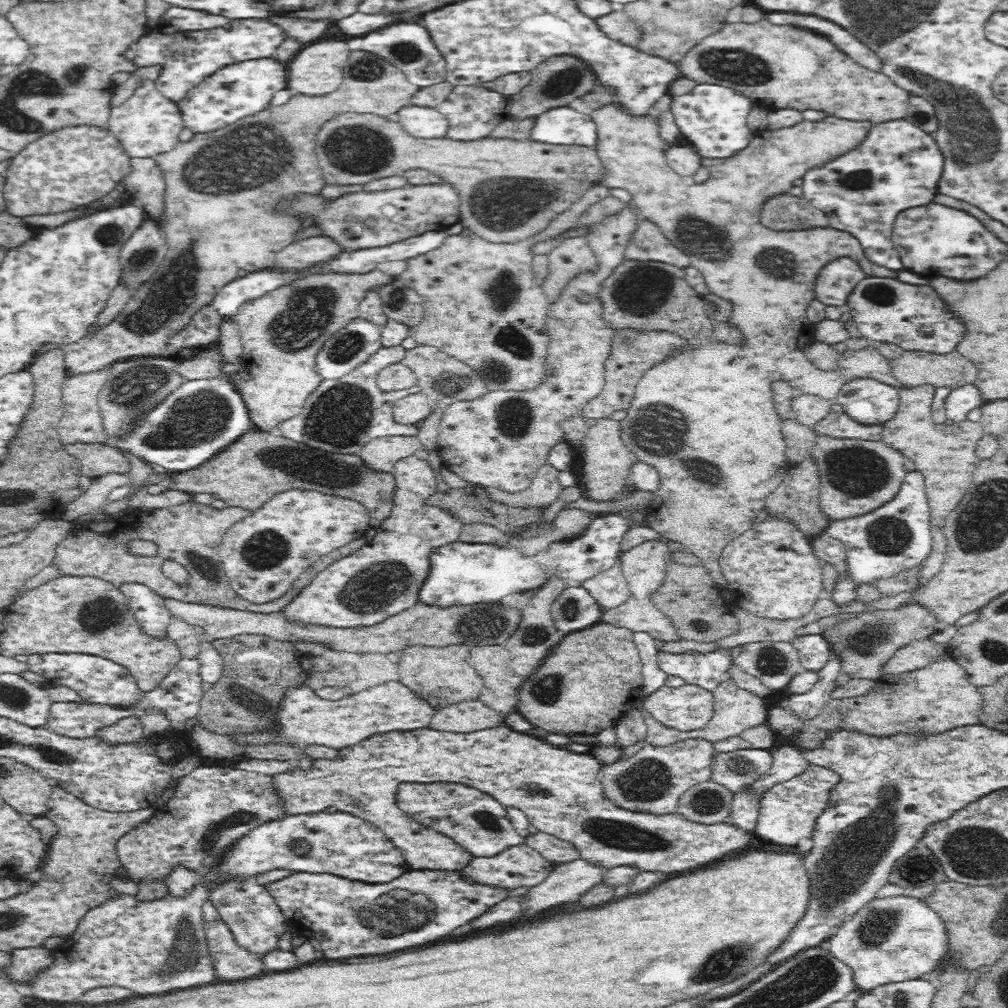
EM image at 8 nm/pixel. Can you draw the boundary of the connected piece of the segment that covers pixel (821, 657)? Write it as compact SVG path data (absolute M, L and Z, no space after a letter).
M818 634L796 635L791 645L797 650L799 659L808 671L818 672L830 660L829 644Z

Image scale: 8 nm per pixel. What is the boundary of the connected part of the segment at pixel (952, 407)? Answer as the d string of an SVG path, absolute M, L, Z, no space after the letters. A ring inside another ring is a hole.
M966 384L949 392L944 401L944 414L948 422L960 422L967 419L972 409L979 408L985 400L974 384Z

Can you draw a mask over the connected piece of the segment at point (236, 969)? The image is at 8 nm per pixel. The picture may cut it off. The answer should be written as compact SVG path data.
M206 900L203 906L205 939L215 976L226 980L242 980L266 970L260 954L238 944L229 926L219 918L216 907Z

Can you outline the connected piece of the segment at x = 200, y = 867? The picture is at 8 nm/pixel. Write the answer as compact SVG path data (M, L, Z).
M199 766L181 778L174 788L173 795L154 816L125 832L115 842L115 855L119 864L130 873L129 879L141 882L142 879L163 879L176 865L188 867L198 874L215 865L221 854L236 840L268 820L278 820L286 816L279 806L279 797L270 785L271 777L254 771L232 767Z

